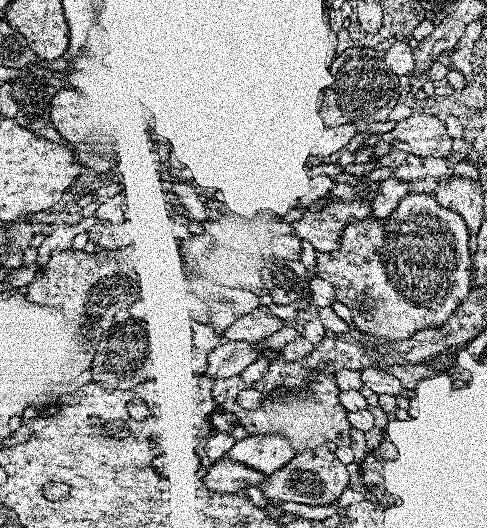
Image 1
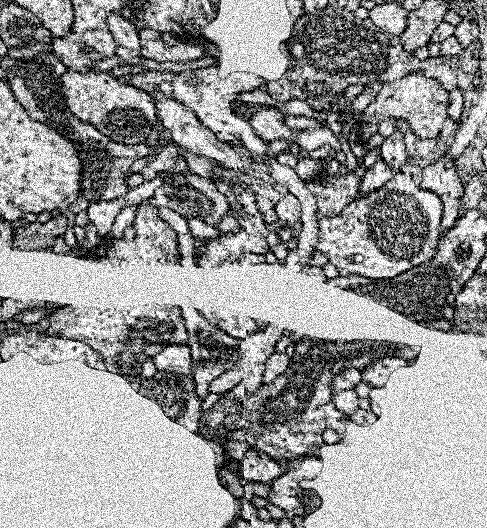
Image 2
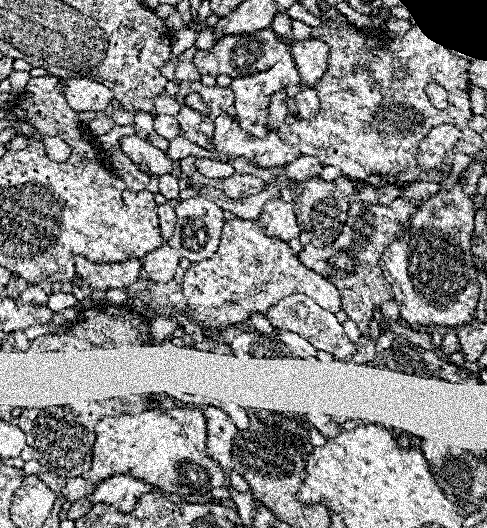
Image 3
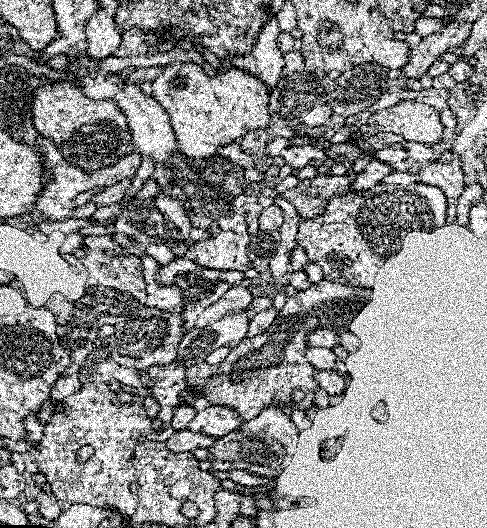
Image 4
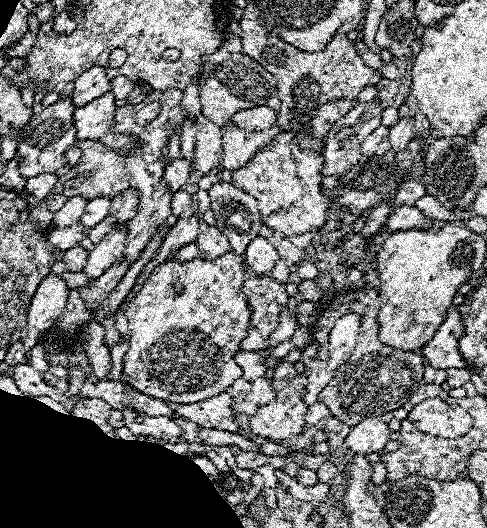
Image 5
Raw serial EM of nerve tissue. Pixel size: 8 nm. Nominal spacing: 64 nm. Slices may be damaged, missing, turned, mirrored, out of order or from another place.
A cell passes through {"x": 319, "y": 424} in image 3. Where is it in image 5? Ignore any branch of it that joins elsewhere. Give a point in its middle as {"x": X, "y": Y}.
{"x": 399, "y": 134}

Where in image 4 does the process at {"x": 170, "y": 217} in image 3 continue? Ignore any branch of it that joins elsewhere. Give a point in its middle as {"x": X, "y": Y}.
{"x": 300, "y": 261}

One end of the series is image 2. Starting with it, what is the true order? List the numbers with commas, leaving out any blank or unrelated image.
2, 4, 1, 5, 3

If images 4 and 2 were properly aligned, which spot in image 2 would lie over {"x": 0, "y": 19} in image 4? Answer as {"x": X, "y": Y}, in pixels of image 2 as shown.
{"x": 22, "y": 7}

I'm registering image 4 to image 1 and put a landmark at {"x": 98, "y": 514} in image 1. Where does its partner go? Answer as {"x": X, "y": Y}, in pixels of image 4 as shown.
{"x": 106, "y": 473}

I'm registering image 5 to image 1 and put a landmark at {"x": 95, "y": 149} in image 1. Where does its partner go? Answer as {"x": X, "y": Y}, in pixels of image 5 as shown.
{"x": 453, "y": 153}

